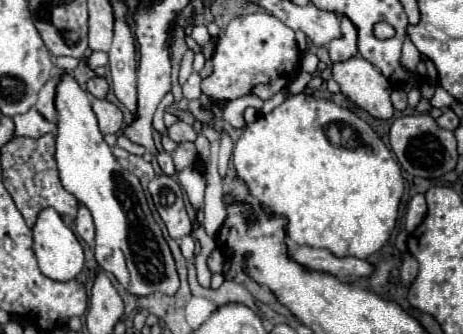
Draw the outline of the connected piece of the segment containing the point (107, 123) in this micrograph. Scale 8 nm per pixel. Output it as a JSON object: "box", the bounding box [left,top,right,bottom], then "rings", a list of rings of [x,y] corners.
{"box":[93,99,123,135],"rings":[[[93,99],[93,111],[99,119],[99,129],[103,135],[119,133],[123,129],[123,113],[115,103],[107,99]]]}

